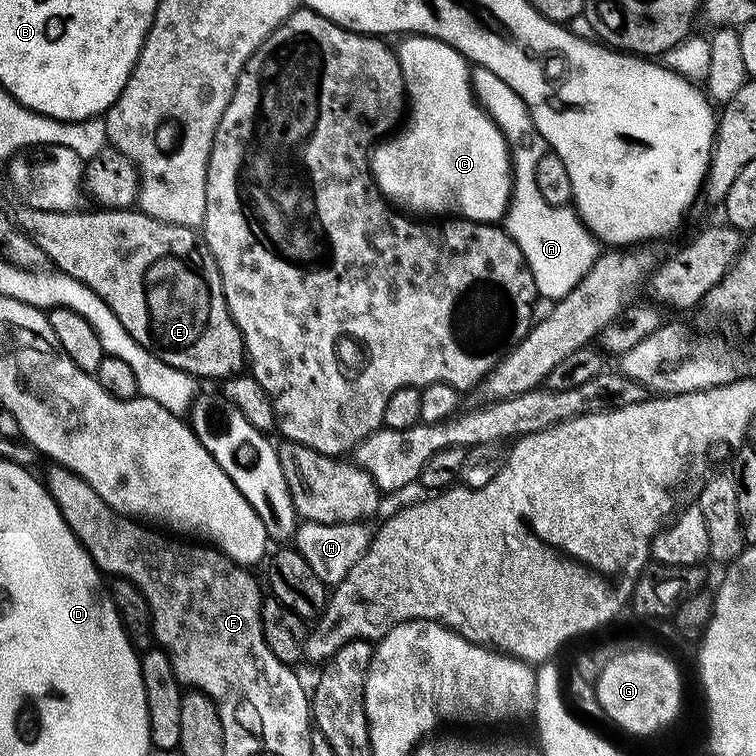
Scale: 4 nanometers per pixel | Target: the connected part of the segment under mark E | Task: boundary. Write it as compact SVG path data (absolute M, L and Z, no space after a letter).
M21 207L19 211L20 213L15 213L14 216L18 227L46 253L49 261L59 271L69 275L70 278L77 279L78 282L84 283L94 294L102 298L102 301L106 302L114 314L118 316L119 322L122 322L126 330L130 330L130 338L134 338L134 342L138 342L143 348L153 352L162 362L166 362L170 366L188 373L193 378L205 376L206 379L217 380L217 382L223 382L229 376L239 376L245 371L246 353L244 350L244 339L234 322L234 318L228 313L226 298L222 290L222 278L220 277L218 266L214 262L214 254L210 254L208 245L204 243L203 235L197 229L171 224L165 220L147 216L145 212L133 210L132 208L106 208L95 210L96 212L84 212L85 210L51 212L50 210L34 210L33 208Z

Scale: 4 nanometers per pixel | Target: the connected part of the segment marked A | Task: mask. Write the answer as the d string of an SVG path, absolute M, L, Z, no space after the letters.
M476 68L472 72L472 90L480 102L480 107L502 130L512 157L512 199L508 201L503 227L512 235L514 242L518 242L518 250L522 250L526 258L537 293L558 301L570 294L570 290L578 286L590 266L594 266L598 255L598 242L581 222L573 207L552 207L539 193L538 185L534 183L534 174L540 157L536 144L541 143L541 138L528 109L518 106L516 92L506 82L502 82L498 74L485 68Z

